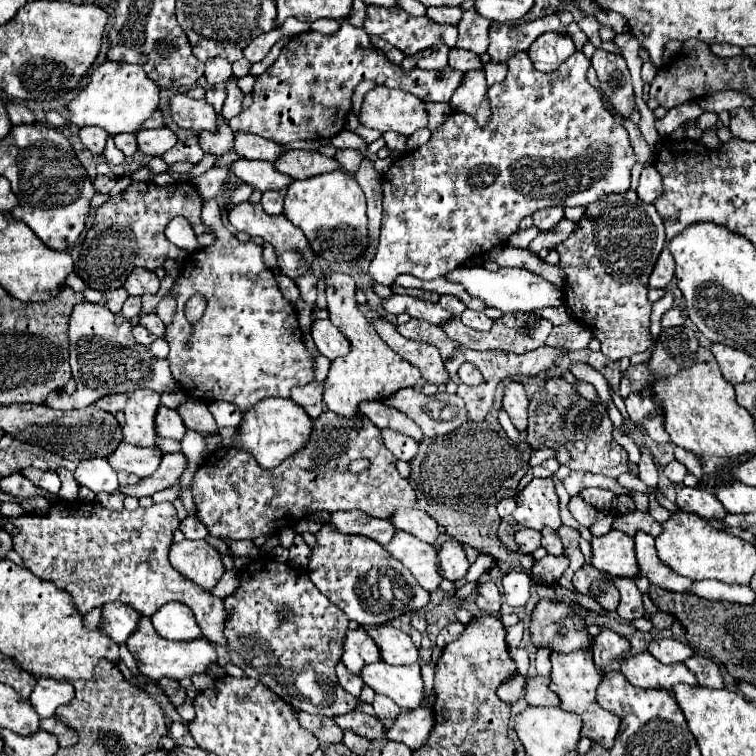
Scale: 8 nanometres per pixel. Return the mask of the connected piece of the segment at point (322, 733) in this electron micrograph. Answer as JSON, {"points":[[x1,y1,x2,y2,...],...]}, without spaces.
{"points":[[297,711,297,721,303,729,311,731,321,743,341,743,343,741,343,729,325,715,309,715,303,711]]}

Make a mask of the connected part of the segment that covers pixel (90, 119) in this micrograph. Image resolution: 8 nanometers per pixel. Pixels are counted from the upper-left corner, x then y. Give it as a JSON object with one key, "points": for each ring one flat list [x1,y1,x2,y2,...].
{"points":[[105,61,91,75,89,85,69,103,71,123,77,127,97,125,109,135,117,133,139,133,141,125,159,109,159,85,147,77,147,73,127,61]]}

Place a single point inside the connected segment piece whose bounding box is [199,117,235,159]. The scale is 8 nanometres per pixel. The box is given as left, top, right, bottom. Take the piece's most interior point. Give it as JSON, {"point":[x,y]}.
{"point":[221,141]}

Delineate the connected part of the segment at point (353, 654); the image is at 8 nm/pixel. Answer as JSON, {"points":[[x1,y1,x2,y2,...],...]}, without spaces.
{"points":[[359,627,357,631,349,631,341,661,351,673,359,673,365,665,381,661,381,651,377,649,377,643,365,633,365,629]]}

